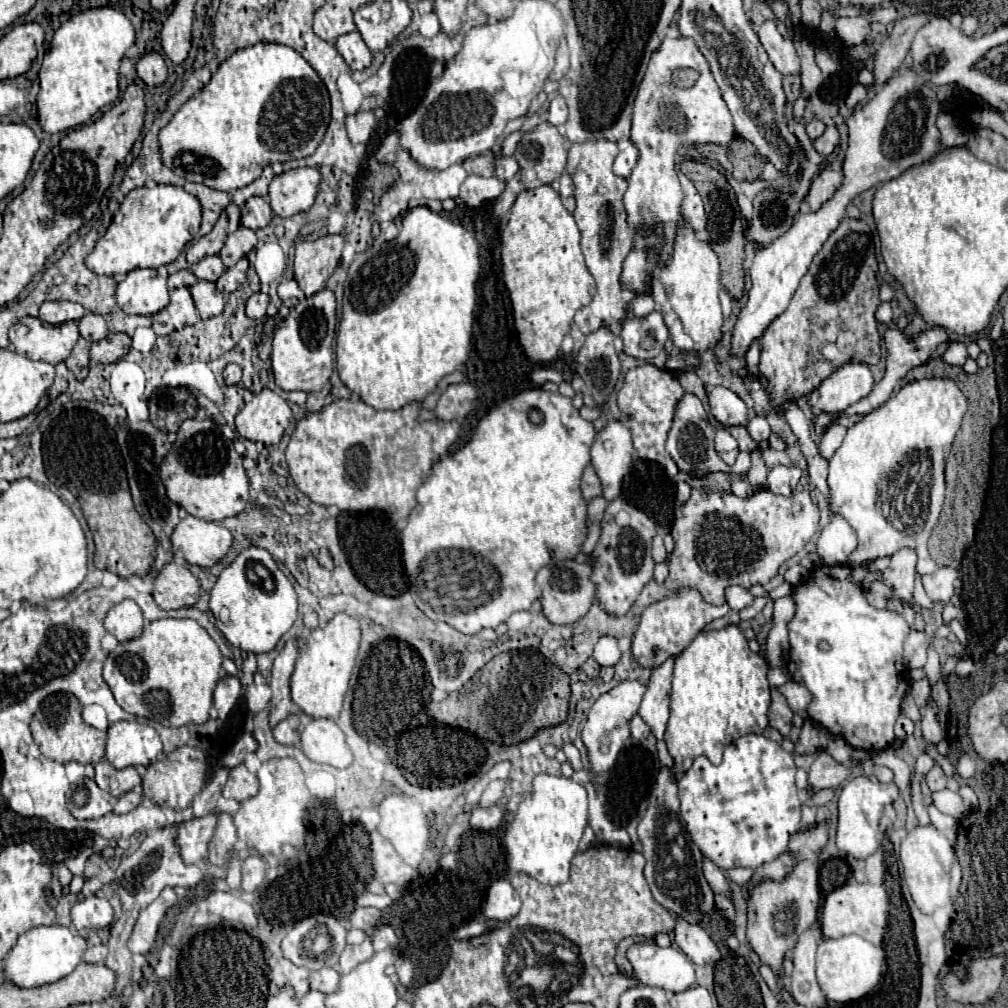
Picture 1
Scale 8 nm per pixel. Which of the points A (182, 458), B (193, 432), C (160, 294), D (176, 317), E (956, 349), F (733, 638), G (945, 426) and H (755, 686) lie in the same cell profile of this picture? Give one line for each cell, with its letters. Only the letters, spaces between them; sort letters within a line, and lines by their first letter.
A B
C
D
E
F H
G

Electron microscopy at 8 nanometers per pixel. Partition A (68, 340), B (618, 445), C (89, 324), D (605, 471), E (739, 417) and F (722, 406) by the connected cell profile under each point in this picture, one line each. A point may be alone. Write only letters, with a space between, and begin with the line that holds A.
A
B D
C
E F

